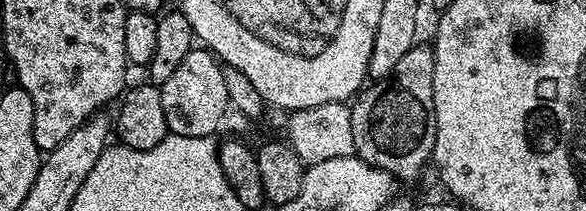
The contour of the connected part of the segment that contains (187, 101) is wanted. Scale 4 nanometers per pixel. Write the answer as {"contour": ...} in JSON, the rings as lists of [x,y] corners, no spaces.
{"contour":[[[192,49],[180,66],[172,72],[172,77],[160,85],[164,101],[164,121],[168,121],[168,132],[180,137],[214,137],[217,136],[218,126],[226,119],[226,110],[231,110],[227,86],[224,85],[223,64],[208,49]]]}

